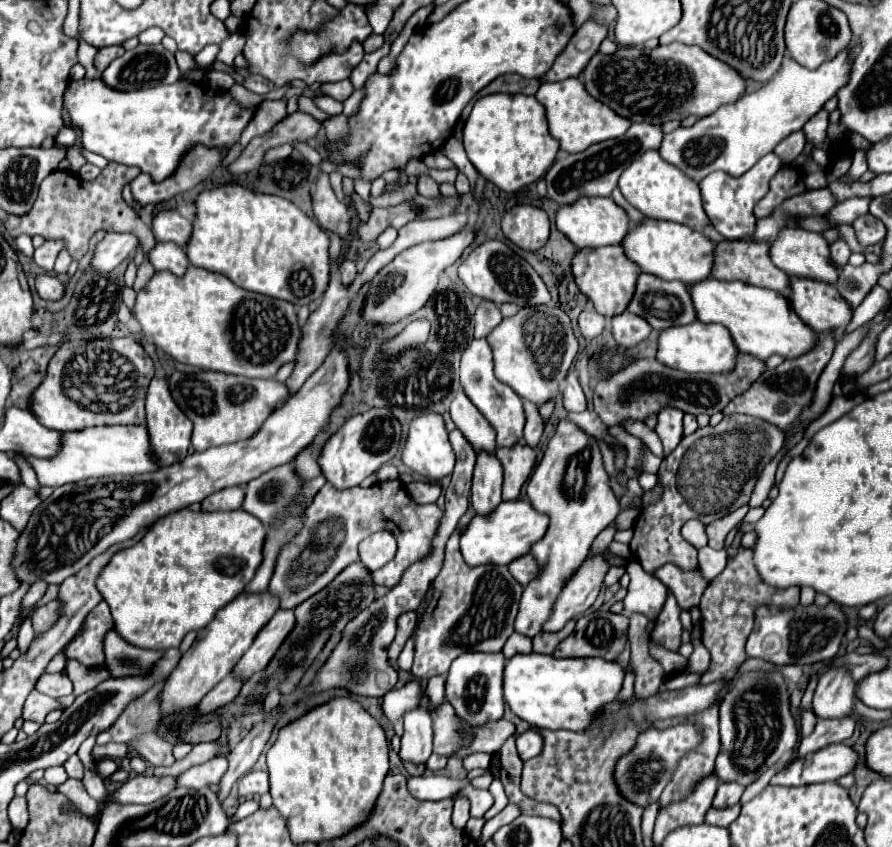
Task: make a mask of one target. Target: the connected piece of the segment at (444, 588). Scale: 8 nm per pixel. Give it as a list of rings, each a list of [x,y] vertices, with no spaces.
[[[458,528],[446,542],[444,566],[432,582],[432,602],[414,632],[414,664],[410,672],[416,678],[428,680],[446,674],[452,660],[464,652],[500,652],[514,632],[514,618],[524,586],[512,578],[506,566],[468,566],[458,546],[460,532],[464,528]]]

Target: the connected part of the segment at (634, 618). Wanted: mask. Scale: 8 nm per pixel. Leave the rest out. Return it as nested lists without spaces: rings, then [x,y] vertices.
[[[630,614],[630,644],[632,644],[632,666],[636,674],[636,698],[646,700],[652,696],[658,686],[664,682],[666,674],[662,666],[648,654],[648,638],[646,638],[648,618],[644,614]]]

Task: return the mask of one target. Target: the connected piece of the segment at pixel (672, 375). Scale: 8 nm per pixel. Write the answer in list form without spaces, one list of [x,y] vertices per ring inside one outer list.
[[[738,352],[736,356],[736,366],[732,368],[732,372],[722,372],[722,374],[716,374],[716,376],[702,376],[702,380],[692,380],[692,374],[688,372],[680,372],[676,368],[668,368],[666,364],[660,364],[656,358],[642,358],[642,360],[636,360],[632,362],[630,366],[626,366],[624,370],[620,370],[616,376],[608,378],[606,382],[600,382],[594,390],[594,412],[602,418],[602,422],[606,426],[624,426],[626,420],[640,420],[644,422],[650,414],[658,414],[660,408],[678,408],[686,414],[714,414],[714,412],[720,412],[724,410],[724,406],[734,398],[738,396],[740,392],[746,392],[748,386],[752,386],[766,370],[766,362],[764,360],[756,360],[754,356],[748,356],[748,354],[742,354]]]

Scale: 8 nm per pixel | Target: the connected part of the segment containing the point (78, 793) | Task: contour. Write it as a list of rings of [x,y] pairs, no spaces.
[[[68,778],[64,784],[58,786],[58,792],[64,794],[70,802],[74,802],[74,806],[80,808],[80,812],[84,812],[88,818],[94,820],[94,812],[96,812],[98,804],[96,804],[94,798],[90,798],[90,796],[84,792],[84,786],[82,786],[80,780]]]

